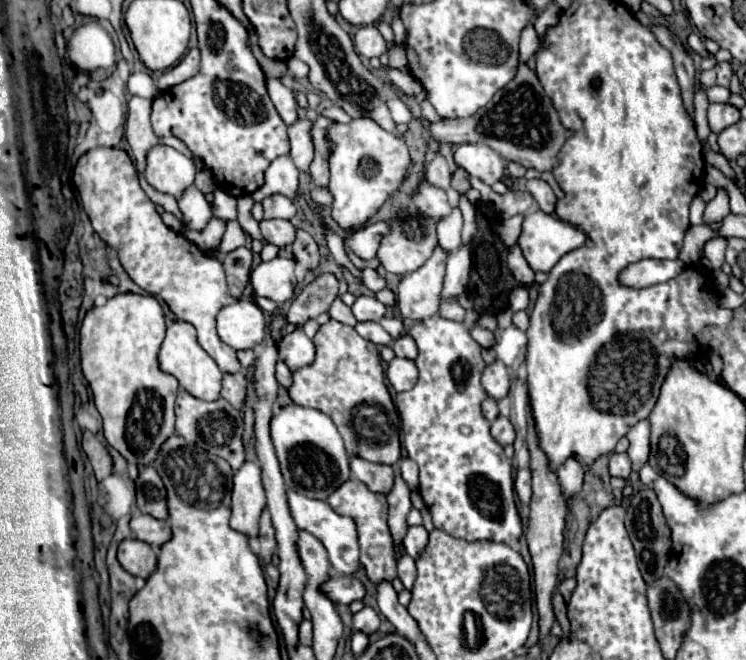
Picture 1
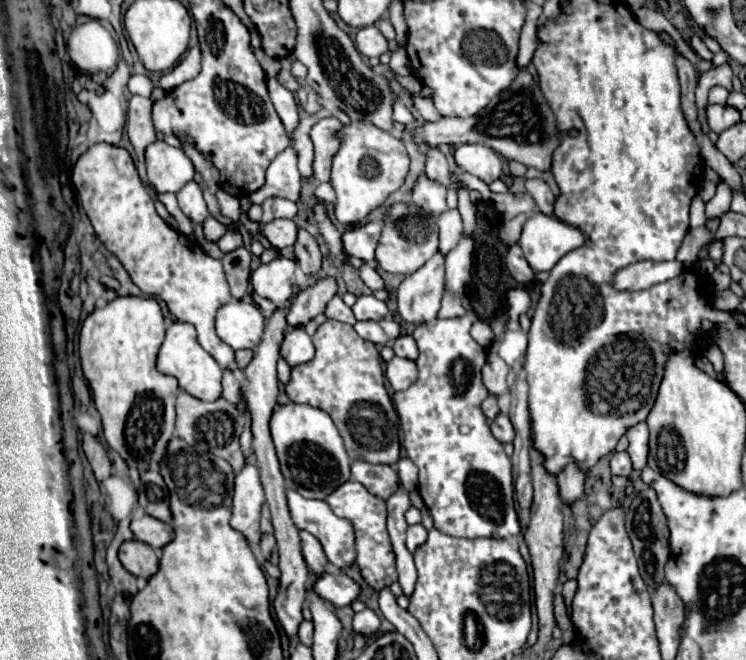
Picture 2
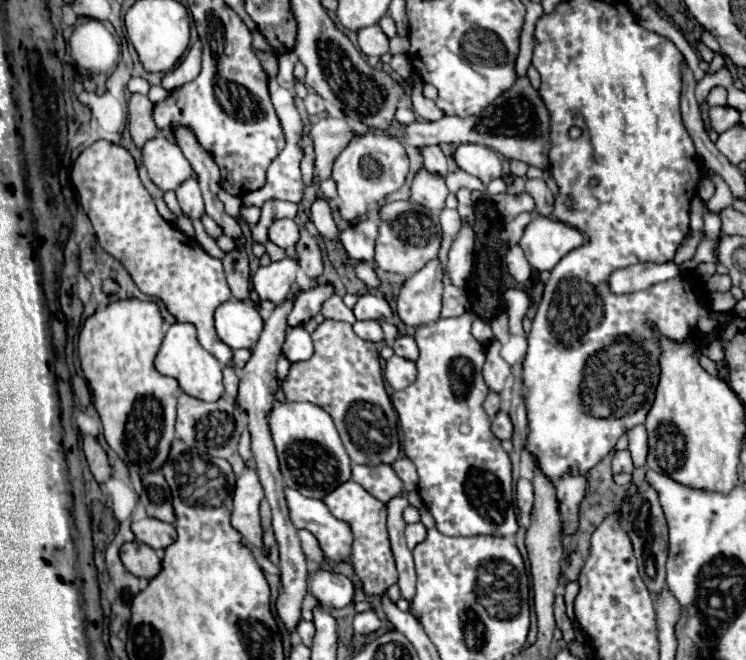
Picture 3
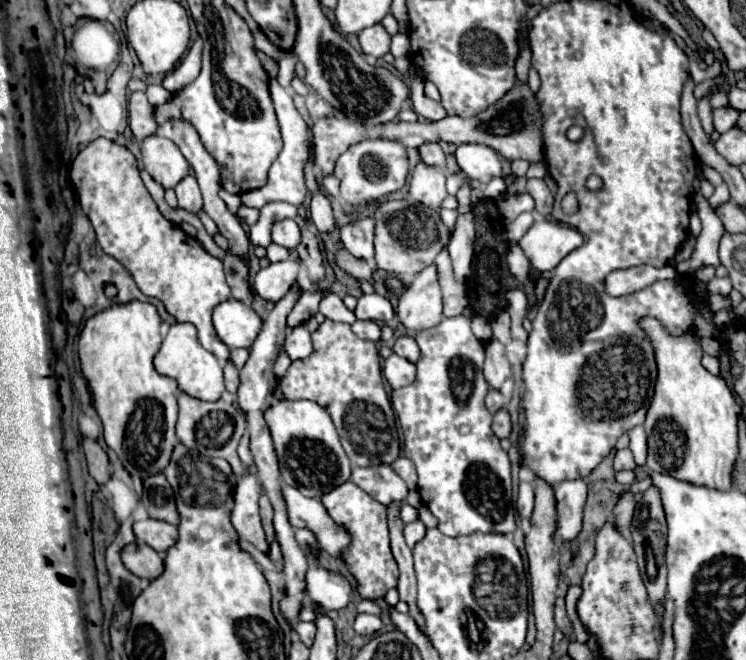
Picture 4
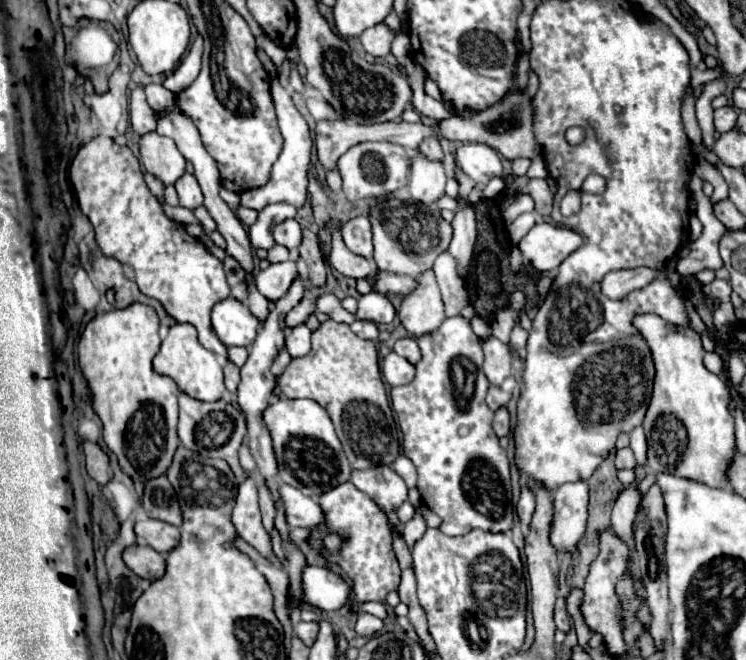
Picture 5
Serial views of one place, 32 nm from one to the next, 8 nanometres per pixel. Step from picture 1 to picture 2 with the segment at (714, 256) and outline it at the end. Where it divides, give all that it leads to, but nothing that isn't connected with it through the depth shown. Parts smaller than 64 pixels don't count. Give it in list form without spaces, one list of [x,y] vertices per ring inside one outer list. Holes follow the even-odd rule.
[[[712,240],[712,242],[708,242],[706,248],[708,248],[708,258],[718,268],[722,264],[722,248],[724,248],[724,242],[722,240]]]

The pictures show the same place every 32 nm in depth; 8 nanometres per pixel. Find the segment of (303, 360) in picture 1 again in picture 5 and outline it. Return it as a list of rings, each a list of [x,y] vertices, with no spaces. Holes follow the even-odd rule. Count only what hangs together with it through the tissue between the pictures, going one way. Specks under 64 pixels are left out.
[[[298,324],[296,328],[292,328],[286,336],[286,350],[292,358],[300,358],[300,356],[306,356],[312,348],[310,344],[310,330],[306,328],[306,324]]]

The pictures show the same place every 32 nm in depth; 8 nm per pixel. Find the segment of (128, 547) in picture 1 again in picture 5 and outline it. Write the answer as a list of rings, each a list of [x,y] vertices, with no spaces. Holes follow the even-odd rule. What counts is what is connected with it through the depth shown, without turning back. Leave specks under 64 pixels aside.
[[[132,544],[132,548],[124,550],[124,562],[128,564],[128,568],[132,568],[132,572],[136,572],[136,576],[146,578],[150,582],[162,578],[166,568],[164,556],[160,552],[140,544]]]

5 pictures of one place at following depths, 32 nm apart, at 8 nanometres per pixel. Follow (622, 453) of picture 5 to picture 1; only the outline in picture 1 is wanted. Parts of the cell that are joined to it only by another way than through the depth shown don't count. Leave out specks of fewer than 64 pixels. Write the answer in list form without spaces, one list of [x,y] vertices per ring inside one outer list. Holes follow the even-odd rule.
[[[612,454],[610,456],[610,476],[618,476],[618,478],[628,478],[630,476],[630,458],[628,454]]]

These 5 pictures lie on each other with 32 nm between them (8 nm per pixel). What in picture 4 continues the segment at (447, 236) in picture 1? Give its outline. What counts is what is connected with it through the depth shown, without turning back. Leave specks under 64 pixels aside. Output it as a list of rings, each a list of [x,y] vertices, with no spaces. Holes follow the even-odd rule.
[[[440,210],[440,218],[442,218],[444,226],[448,228],[448,232],[450,232],[450,236],[452,236],[452,232],[454,232],[454,228],[456,228],[458,212],[456,212],[456,210]],[[448,246],[442,248],[442,252],[436,256],[436,266],[440,274],[440,286],[444,294],[444,316],[460,316],[464,308],[468,306],[466,290],[462,284],[458,284],[452,276],[452,264],[448,256]]]

